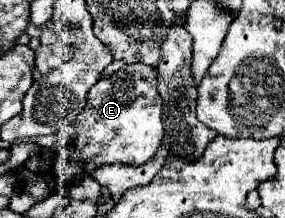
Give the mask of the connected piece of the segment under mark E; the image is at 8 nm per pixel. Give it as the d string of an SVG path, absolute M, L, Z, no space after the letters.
M143 62L127 64L115 76L99 80L91 86L87 104L77 120L63 128L63 136L65 138L55 144L55 160L33 154L23 166L19 166L23 188L27 188L37 200L47 198L55 188L77 178L77 160L81 164L81 176L91 176L101 164L125 162L139 166L153 158L163 140L163 100L157 92L157 68Z

